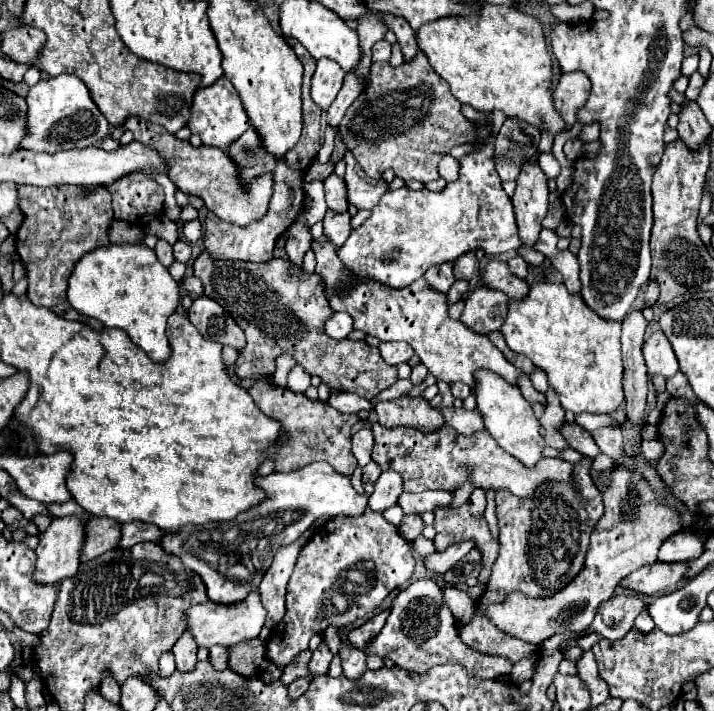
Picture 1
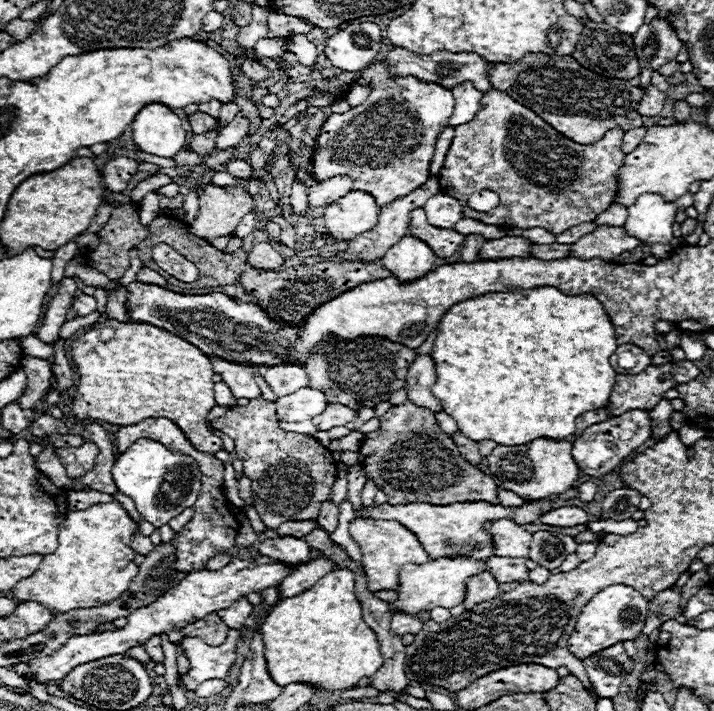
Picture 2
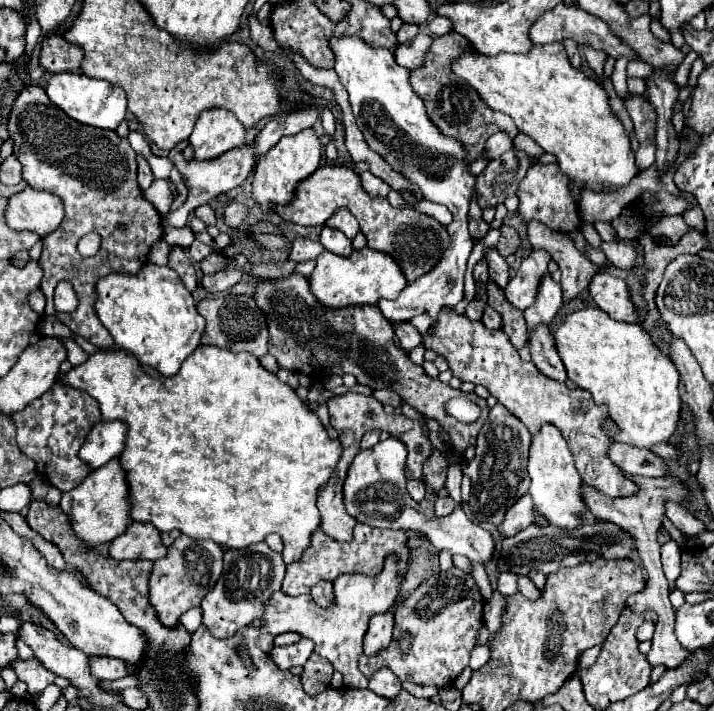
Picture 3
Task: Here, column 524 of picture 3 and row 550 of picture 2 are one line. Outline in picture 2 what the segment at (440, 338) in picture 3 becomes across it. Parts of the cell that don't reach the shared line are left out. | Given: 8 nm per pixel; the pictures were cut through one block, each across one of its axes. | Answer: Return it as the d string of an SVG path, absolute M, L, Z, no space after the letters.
M354 518L350 522L350 536L360 544L362 548L362 564L368 578L368 590L380 592L380 590L394 590L398 588L398 572L404 564L424 564L428 560L426 550L418 542L416 534L404 528L404 524L396 520L362 520Z

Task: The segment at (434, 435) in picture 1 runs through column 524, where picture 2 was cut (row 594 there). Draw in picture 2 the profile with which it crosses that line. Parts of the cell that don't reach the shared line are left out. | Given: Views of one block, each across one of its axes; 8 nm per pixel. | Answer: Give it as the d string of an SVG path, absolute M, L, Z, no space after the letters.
M482 572L478 576L472 576L466 586L466 598L464 598L464 608L472 610L476 604L484 600L492 600L498 596L498 580L490 572Z

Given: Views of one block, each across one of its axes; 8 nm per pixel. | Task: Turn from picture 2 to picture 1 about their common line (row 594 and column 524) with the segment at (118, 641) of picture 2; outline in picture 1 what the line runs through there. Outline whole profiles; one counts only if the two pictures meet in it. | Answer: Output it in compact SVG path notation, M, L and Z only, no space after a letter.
M538 162L522 166L516 180L516 190L512 196L514 214L520 238L526 248L532 248L542 230L542 218L548 210L548 178L540 170Z

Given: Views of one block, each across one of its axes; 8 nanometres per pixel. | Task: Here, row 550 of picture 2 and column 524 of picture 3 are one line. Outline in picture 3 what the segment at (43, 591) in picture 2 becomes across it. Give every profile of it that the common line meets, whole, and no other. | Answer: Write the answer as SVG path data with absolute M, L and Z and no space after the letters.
M562 42L534 46L526 56L508 54L508 52L502 52L498 56L466 52L458 60L454 60L452 72L462 80L466 80L480 94L486 106L508 114L522 134L530 136L536 144L540 144L544 152L554 154L558 158L560 170L578 188L586 186L596 192L616 190L620 186L626 186L634 176L638 176L634 154L630 152L628 134L620 124L620 120L612 114L608 104L608 94L598 82L594 82L592 78L584 76L584 72L578 72L570 66Z

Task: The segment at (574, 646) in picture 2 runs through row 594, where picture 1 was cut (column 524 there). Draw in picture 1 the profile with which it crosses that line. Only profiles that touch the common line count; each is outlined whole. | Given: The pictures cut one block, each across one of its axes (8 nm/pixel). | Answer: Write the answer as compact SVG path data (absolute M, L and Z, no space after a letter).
M616 466L610 470L606 490L602 490L602 502L604 516L590 534L584 568L570 584L566 584L566 588L548 598L530 598L522 592L510 592L500 604L482 606L480 602L474 602L470 618L484 614L496 628L514 638L528 640L528 644L540 644L554 634L582 632L588 628L596 616L596 608L604 600L612 598L618 580L638 570L642 564L656 562L662 542L682 530L680 512L666 506L664 500L658 500L658 494L650 488L650 484L646 484L646 478L638 476L632 468Z

